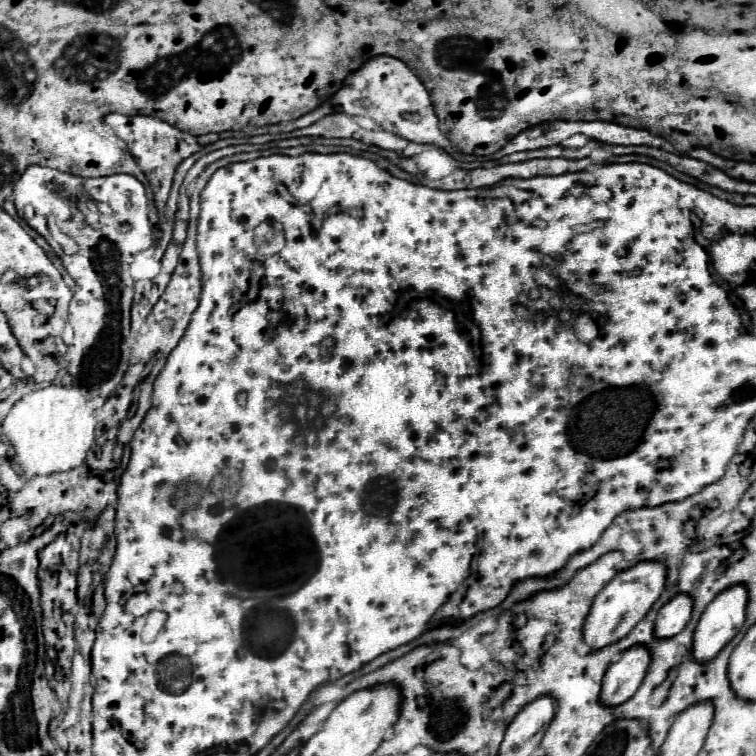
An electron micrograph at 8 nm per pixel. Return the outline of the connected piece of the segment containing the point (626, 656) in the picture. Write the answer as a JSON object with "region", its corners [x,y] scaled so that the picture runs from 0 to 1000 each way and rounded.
{"region":[[[841,852],[823,862],[823,870],[799,892],[796,902],[796,929],[804,934],[815,934],[828,929],[849,905],[857,881],[860,881],[862,865],[852,852]]]}

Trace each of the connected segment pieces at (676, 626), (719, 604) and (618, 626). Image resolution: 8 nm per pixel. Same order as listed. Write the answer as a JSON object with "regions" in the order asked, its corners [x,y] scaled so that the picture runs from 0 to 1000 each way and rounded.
{"regions":[[[[894,786],[886,796],[881,796],[870,815],[868,815],[868,844],[886,844],[894,841],[915,815],[915,788],[910,786]]],[[[971,772],[960,780],[955,780],[931,807],[923,831],[918,836],[918,854],[915,854],[915,865],[923,876],[937,876],[942,873],[981,831],[984,817],[987,817],[987,804],[989,804],[989,778],[984,772]]],[[[849,741],[831,754],[817,757],[786,791],[780,812],[772,825],[772,847],[783,860],[804,854],[825,844],[862,804],[881,775],[881,746],[873,741]]]]}

